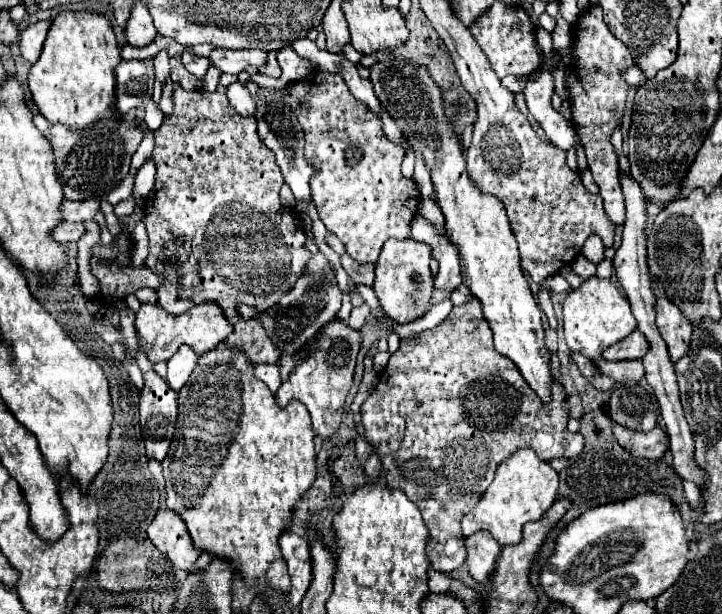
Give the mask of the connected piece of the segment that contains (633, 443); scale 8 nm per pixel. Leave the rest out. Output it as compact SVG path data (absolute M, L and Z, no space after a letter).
M614 424L614 436L624 448L640 458L660 460L668 452L668 434L662 428L654 428L650 432L630 432L624 426Z

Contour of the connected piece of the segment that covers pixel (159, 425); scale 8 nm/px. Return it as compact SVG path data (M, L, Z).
M154 370L144 374L144 390L140 394L140 428L146 442L146 456L162 462L168 454L168 446L176 426L178 394L170 390Z

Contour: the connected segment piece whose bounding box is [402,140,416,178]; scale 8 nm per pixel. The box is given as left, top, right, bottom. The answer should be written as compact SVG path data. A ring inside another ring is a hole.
M404 140L404 146L406 146L406 150L410 152L406 158L404 158L404 162L402 162L402 174L404 174L404 178L412 178L412 172L414 172L414 158L416 158L416 154L414 154L414 150L410 148L410 144Z

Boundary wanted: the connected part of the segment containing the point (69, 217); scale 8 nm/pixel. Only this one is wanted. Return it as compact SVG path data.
M64 198L58 210L62 220L66 222L86 222L86 220L92 220L94 214L100 210L100 202L96 198L82 200L82 202L72 202Z

